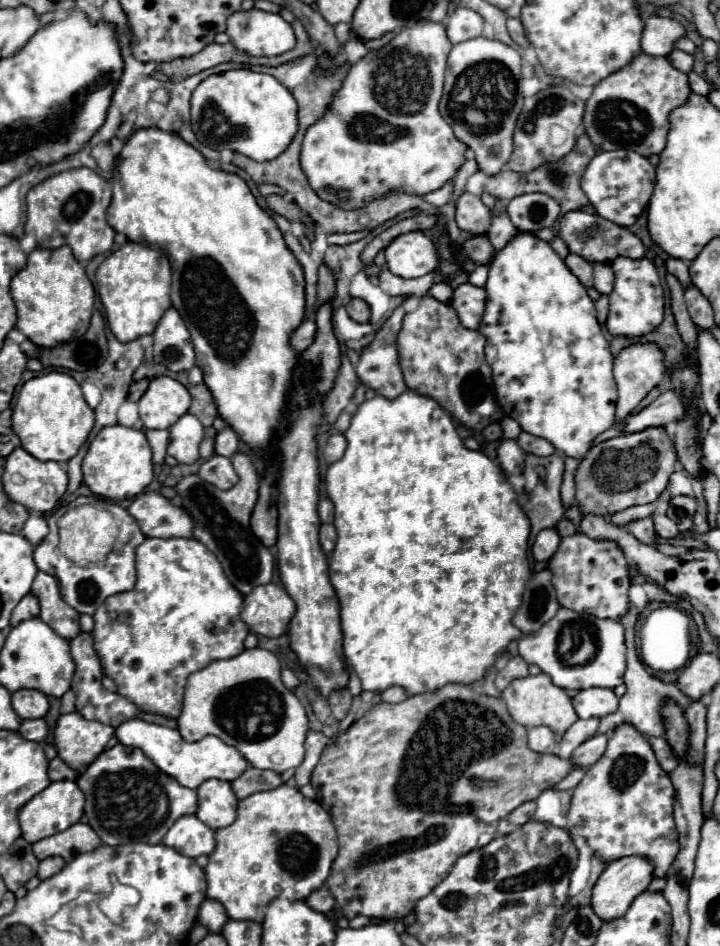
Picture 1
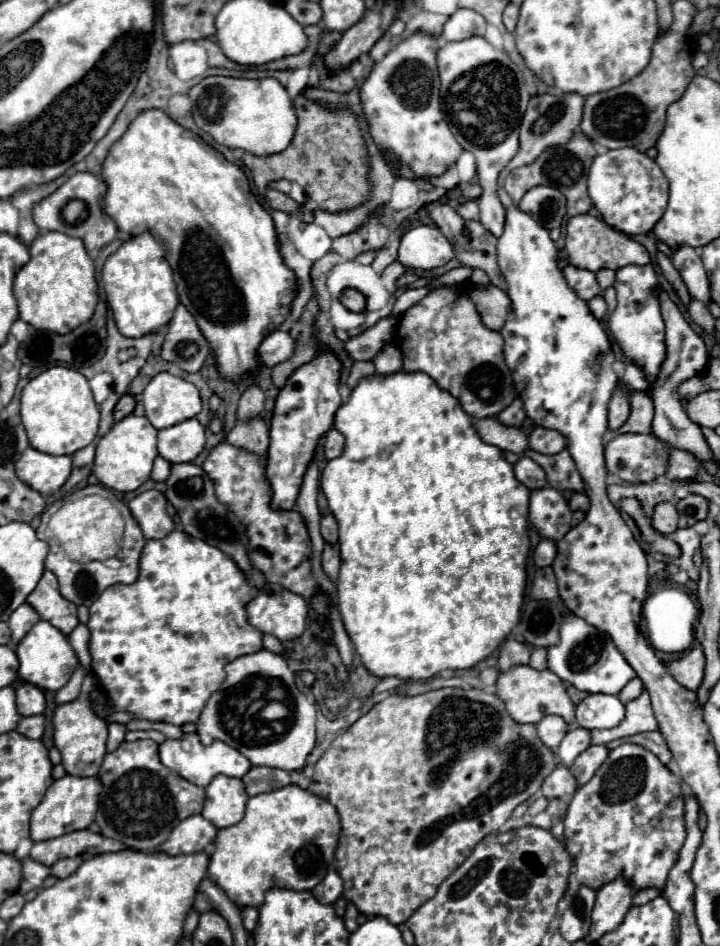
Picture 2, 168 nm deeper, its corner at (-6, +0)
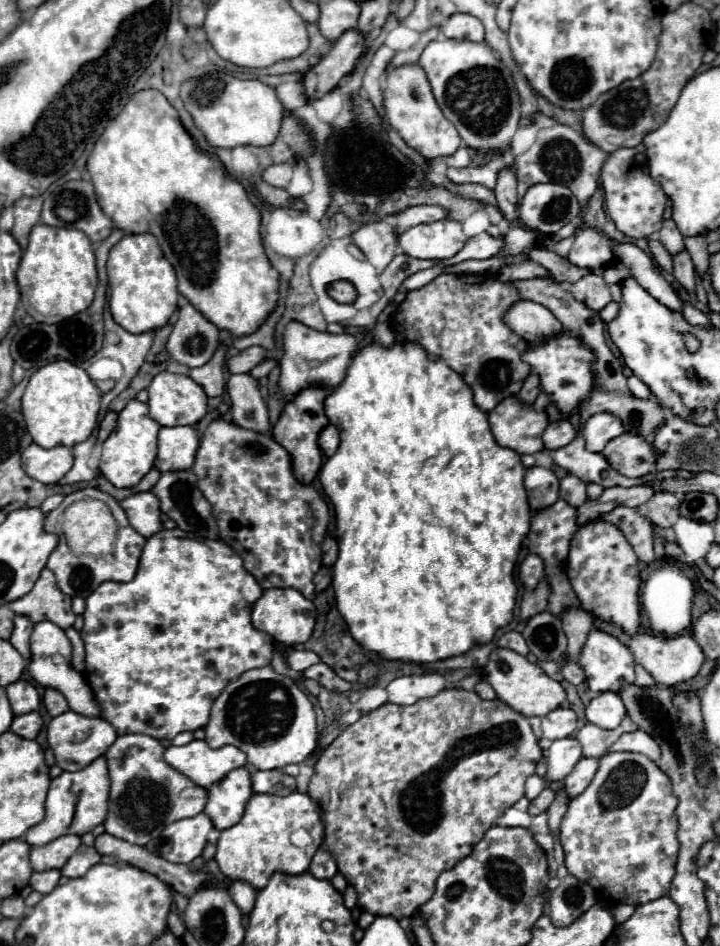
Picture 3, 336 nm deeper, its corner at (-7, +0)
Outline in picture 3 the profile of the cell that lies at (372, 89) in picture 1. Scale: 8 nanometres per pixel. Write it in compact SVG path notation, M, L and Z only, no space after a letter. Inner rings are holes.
M417 63L403 65L387 73L385 109L387 109L385 117L389 125L399 133L399 137L409 147L419 151L425 159L453 155L461 147L461 137L457 135L457 129L453 127L453 123L449 123L449 119L445 119L443 111L437 107L427 75Z

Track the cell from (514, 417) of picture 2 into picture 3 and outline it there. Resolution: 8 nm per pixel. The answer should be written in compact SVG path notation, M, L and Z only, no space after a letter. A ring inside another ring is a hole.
M531 373L531 375L525 379L525 383L523 383L521 391L517 393L517 397L519 397L523 403L533 403L533 401L537 399L539 393L541 393L541 387L539 387L539 375Z

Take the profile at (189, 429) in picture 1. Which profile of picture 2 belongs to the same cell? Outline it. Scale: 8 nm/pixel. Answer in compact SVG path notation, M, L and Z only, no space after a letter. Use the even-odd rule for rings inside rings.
M196 417L158 431L158 453L170 463L194 461L206 445L204 427Z

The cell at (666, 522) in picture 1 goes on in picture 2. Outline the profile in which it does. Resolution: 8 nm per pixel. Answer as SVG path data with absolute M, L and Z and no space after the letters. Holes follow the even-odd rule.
M660 503L652 515L652 527L662 535L670 535L678 529L678 511L674 503Z

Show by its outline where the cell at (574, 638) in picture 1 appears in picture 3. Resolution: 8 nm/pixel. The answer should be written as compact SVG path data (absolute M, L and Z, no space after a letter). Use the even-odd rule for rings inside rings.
M593 629L589 633L589 637L583 645L583 653L579 657L579 663L585 669L587 685L591 691L615 691L617 693L635 681L635 671L633 671L635 661L633 661L631 651L623 643L619 643L613 635L601 633L597 629Z

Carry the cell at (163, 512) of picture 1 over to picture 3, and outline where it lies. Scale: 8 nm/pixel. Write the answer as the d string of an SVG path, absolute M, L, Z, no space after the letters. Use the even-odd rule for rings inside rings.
M147 491L147 493L135 493L121 501L121 507L129 519L129 525L143 537L151 537L163 529L159 521L159 499Z

